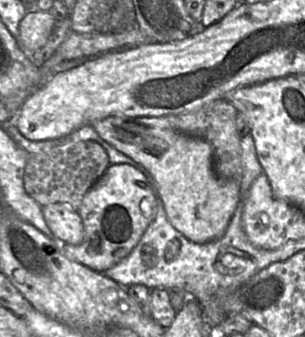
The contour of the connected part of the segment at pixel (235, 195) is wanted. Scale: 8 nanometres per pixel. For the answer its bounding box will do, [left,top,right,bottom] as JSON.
[90,116,240,243]

